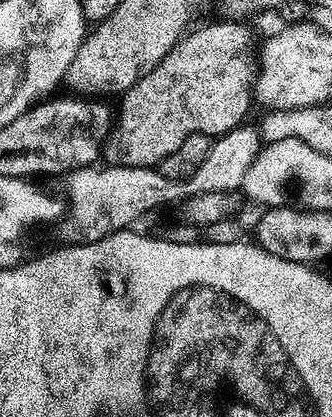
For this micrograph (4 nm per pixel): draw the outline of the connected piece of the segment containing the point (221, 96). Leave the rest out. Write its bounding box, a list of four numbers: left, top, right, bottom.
[103,21,255,167]

